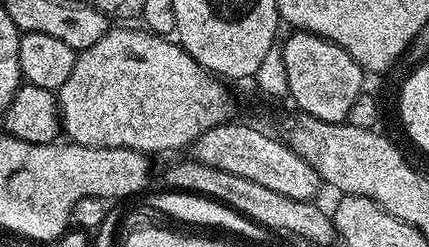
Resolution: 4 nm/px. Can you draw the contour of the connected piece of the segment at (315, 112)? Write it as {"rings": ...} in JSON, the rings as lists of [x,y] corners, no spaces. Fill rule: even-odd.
{"rings":[[[303,31],[289,32],[289,37],[282,41],[282,59],[286,63],[286,83],[288,84],[288,97],[297,106],[301,113],[308,113],[314,119],[322,119],[326,123],[347,122],[350,115],[350,107],[354,107],[354,101],[358,99],[360,93],[365,88],[364,80],[366,74],[342,47],[338,47],[334,42],[319,37],[313,33]]]}

